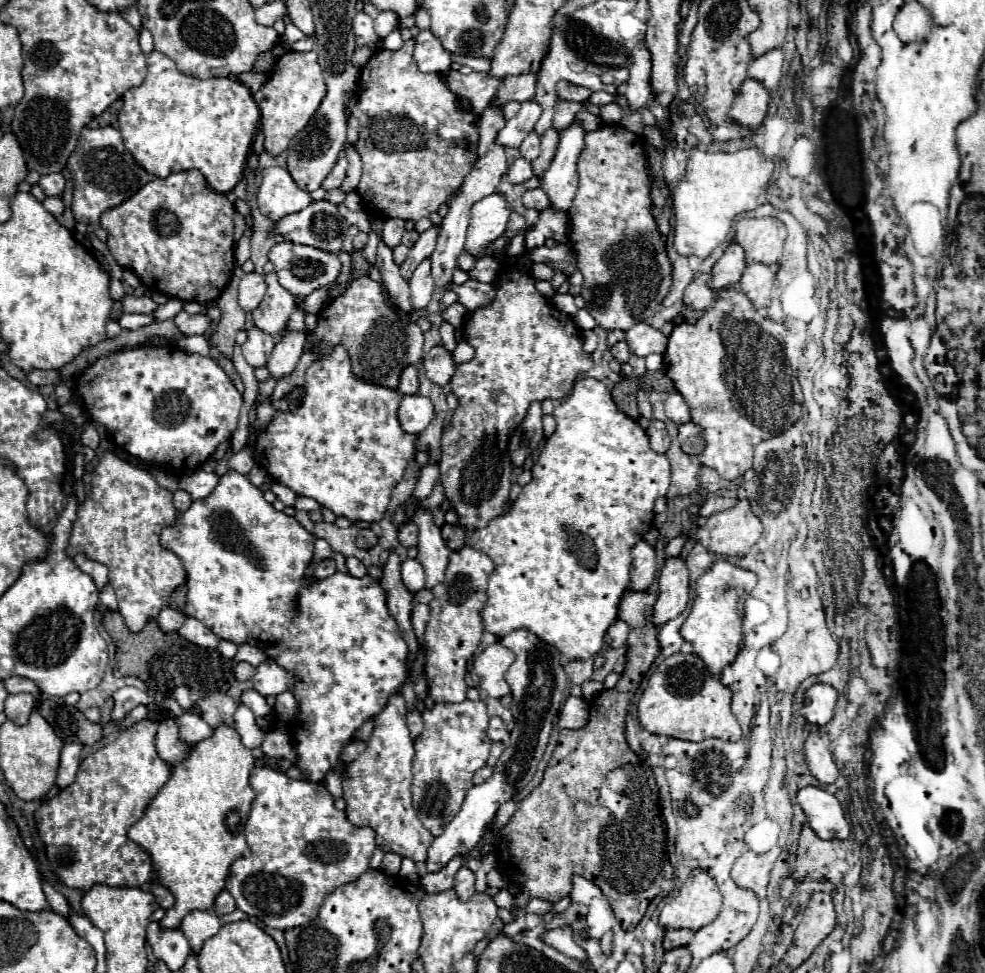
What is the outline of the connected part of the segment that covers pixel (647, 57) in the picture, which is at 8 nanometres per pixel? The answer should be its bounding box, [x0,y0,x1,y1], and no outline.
[627,41,653,111]

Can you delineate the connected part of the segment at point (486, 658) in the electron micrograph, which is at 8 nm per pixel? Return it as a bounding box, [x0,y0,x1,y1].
[473,643,515,699]

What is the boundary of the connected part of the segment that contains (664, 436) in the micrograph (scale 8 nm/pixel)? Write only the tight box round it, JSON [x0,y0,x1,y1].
[647,419,671,453]

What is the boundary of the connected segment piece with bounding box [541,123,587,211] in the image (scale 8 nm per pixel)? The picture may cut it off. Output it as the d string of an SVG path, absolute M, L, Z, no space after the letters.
M571 123L559 133L559 147L553 163L543 175L541 189L549 195L555 209L567 211L577 191L577 159L585 147L585 129L581 123Z

